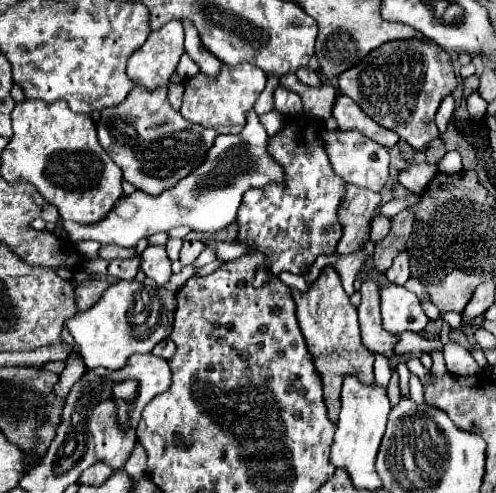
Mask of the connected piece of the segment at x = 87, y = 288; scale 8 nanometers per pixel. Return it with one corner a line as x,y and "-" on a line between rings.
88,279
84,283
78,283
76,285
76,307
78,311
86,311
90,309
98,297
108,289
108,281
104,279

